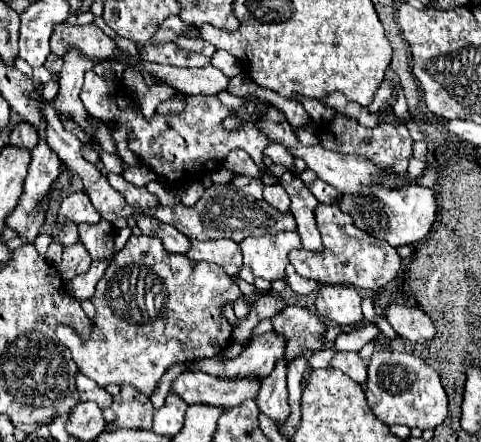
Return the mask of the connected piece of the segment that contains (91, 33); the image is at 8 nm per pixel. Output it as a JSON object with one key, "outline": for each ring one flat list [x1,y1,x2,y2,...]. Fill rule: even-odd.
{"outline":[[58,23,54,27,50,47,52,47,52,53,58,57,62,57,68,51,68,47,80,49,86,57,96,61,106,61,120,55,114,41,94,23,82,25,82,27,70,25,70,23]]}

